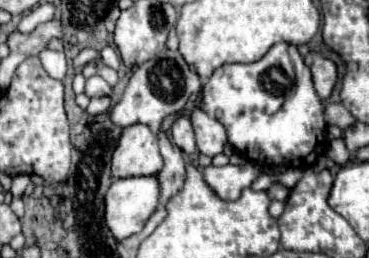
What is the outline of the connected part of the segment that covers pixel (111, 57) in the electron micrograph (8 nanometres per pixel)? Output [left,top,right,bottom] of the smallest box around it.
[101,45,121,71]

